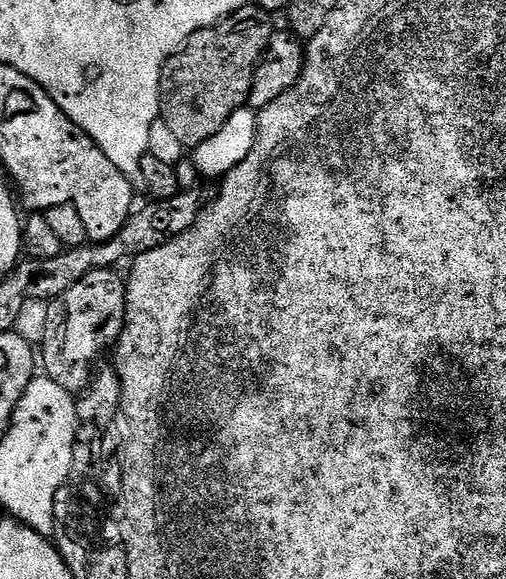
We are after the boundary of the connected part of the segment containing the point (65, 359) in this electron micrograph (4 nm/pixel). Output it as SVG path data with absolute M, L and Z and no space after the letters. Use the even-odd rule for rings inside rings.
M113 268L104 270L92 270L88 278L80 278L72 290L68 290L60 298L62 309L57 309L56 324L62 327L62 345L59 348L43 347L40 352L40 364L44 367L45 375L50 377L56 386L60 386L64 391L71 394L81 394L90 387L90 381L96 375L94 363L105 354L106 351L113 349L118 341L122 339L122 328L126 324L126 280L118 277L119 273Z

